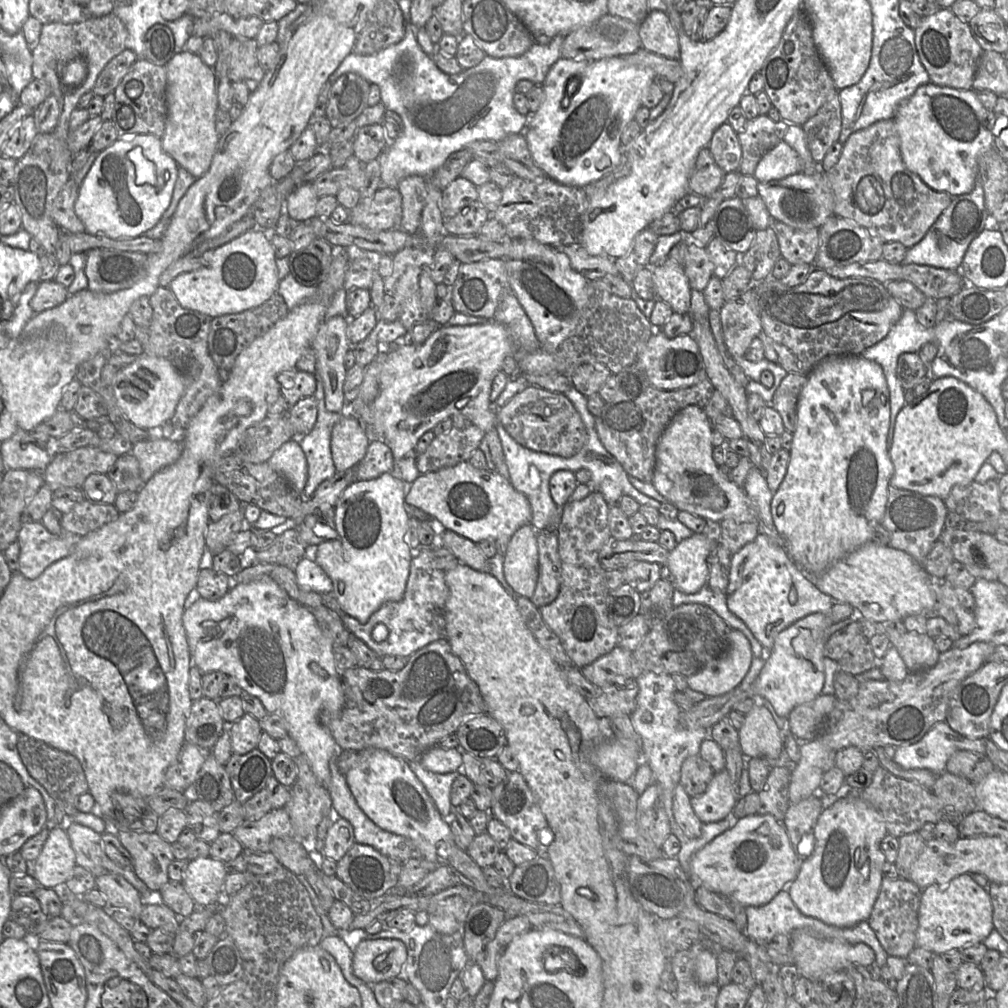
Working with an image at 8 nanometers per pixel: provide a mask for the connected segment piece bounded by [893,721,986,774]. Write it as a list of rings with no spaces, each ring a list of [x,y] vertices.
[[[944,721],[935,723],[918,742],[897,746],[893,760],[905,769],[928,769],[941,774],[949,758],[959,750],[986,755],[985,739],[967,738]]]

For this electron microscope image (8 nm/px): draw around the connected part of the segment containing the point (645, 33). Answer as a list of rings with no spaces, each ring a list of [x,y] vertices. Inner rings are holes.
[[[650,10],[639,24],[642,49],[670,59],[680,56],[679,37],[667,13]]]

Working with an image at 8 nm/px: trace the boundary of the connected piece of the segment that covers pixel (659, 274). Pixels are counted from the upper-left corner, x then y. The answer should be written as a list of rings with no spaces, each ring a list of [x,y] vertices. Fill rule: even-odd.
[[[668,257],[650,270],[657,300],[669,304],[676,313],[689,314],[692,288],[684,268]]]

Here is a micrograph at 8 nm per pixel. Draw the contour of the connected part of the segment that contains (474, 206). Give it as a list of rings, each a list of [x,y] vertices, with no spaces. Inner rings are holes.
[[[475,201],[454,217],[444,220],[444,232],[454,236],[476,236],[490,216],[489,210]]]

